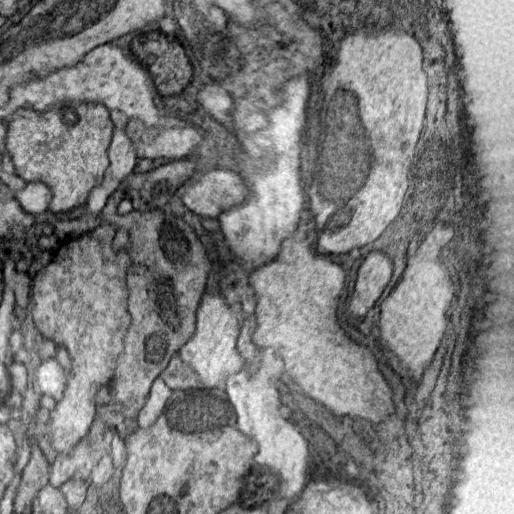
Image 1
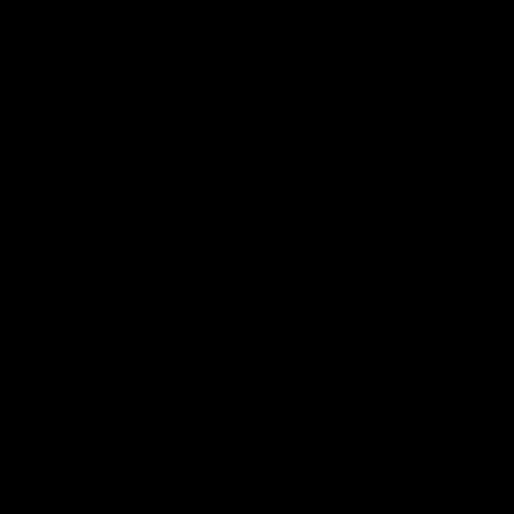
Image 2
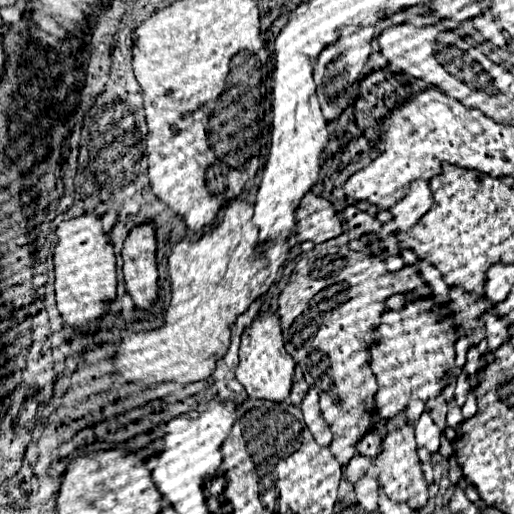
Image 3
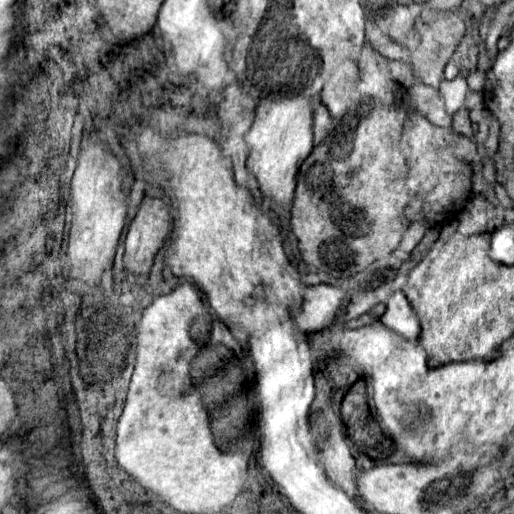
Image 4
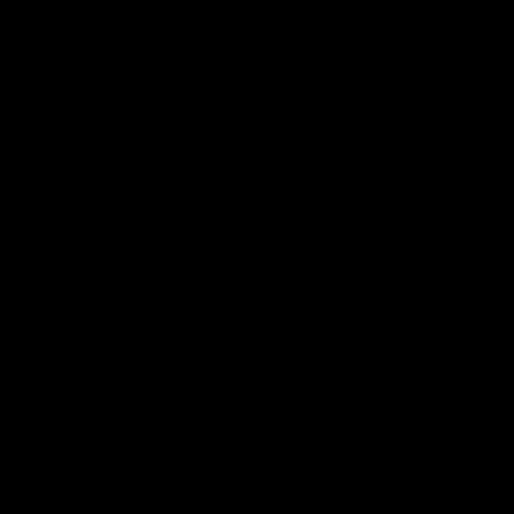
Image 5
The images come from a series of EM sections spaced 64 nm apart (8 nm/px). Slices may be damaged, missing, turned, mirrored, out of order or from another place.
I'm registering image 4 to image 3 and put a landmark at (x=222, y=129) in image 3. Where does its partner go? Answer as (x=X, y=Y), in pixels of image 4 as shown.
(x=203, y=376)

